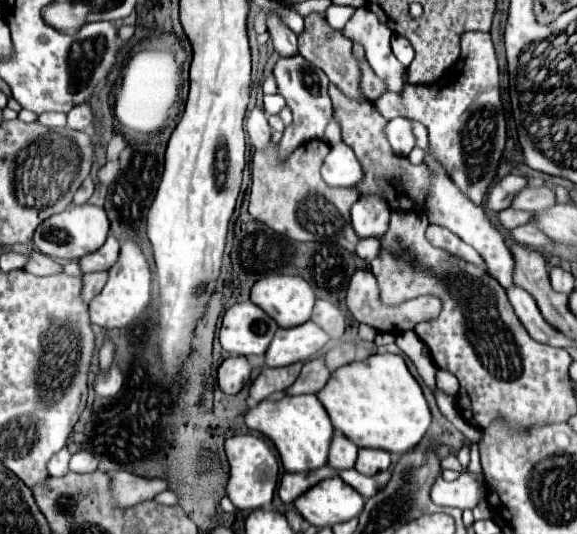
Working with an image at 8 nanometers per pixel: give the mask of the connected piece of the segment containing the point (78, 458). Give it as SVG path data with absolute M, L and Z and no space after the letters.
M76 452L70 458L70 472L78 472L78 474L86 474L86 472L96 472L98 470L98 460L90 454L90 452Z

